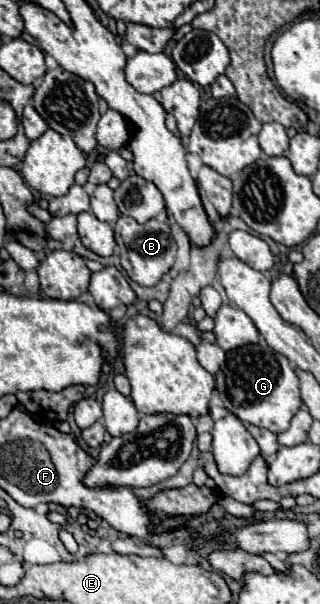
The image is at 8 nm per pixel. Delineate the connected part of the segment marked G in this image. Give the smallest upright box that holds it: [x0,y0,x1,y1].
[215,343,301,433]

